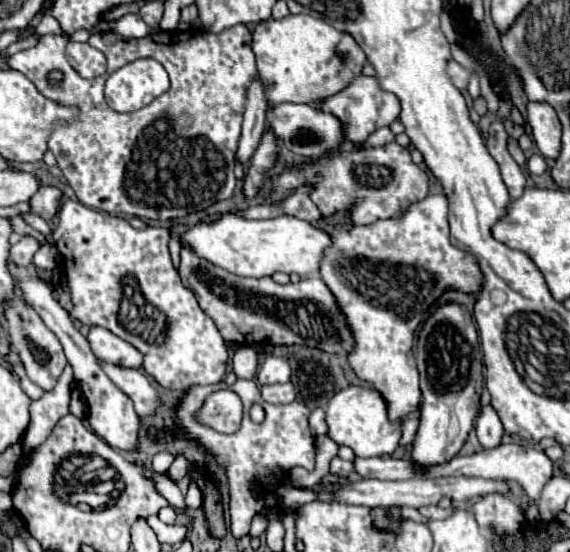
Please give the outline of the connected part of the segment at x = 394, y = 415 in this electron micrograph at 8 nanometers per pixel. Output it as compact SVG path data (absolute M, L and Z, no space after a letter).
M443 194L427 196L427 198L423 198L421 202L411 204L409 210L405 212L405 216L401 216L399 220L379 220L379 222L375 222L375 224L371 224L371 226L353 226L351 232L341 232L341 230L337 230L339 224L349 222L347 214L337 214L337 216L333 216L333 218L323 218L323 222L325 222L325 226L321 226L321 228L327 230L327 232L333 236L333 246L331 246L331 250L327 250L327 254L325 254L325 258L323 258L321 278L327 282L327 286L331 286L331 292L335 294L335 298L339 298L339 306L343 306L343 312L347 314L347 322L349 322L353 334L355 334L355 344L357 344L357 346L355 346L355 350L349 354L349 364L353 366L353 372L355 372L361 380L373 384L373 388L383 396L383 400L385 400L385 404L387 404L389 420L391 420L391 422L405 422L407 416L409 416L411 412L415 412L415 410L419 408L419 402L421 402L419 372L417 372L415 356L413 356L413 350L411 350L411 348L413 348L413 334L415 334L415 330L421 326L421 322L427 320L431 306L439 300L439 296L441 296L441 292L443 292L445 288L457 288L457 290L463 290L463 292L469 292L469 294L477 294L479 288L481 288L481 270L479 270L479 266L477 266L477 262L475 262L475 258L473 258L471 254L467 254L467 252L463 252L463 250L451 246L451 242L449 242L449 224L447 224L447 198L443 198Z

